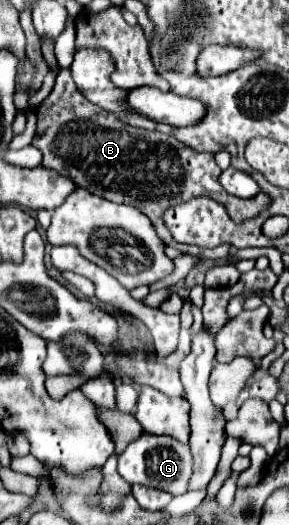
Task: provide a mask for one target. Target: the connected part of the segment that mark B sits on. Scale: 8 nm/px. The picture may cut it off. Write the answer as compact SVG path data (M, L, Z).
M58 72L50 96L40 104L38 128L32 146L44 154L44 166L72 178L80 188L86 188L88 192L110 202L132 204L138 208L150 218L158 236L168 246L172 246L172 236L162 222L162 212L168 204L180 202L182 198L212 196L228 208L232 222L250 220L272 202L272 198L264 192L252 200L242 200L228 194L218 182L222 170L216 164L214 154L196 152L182 146L178 140L168 140L166 136L134 128L110 112L100 112L100 108L94 108L88 100L84 100L70 72Z

